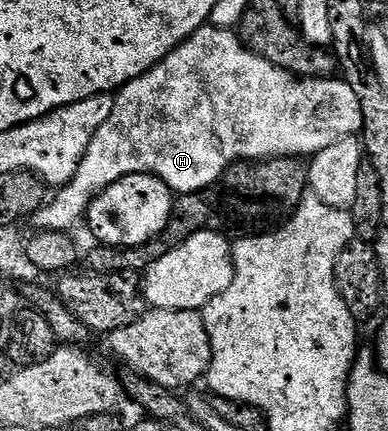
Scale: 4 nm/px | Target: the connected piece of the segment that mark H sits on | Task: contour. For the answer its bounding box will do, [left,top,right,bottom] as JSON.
[32,24,362,231]

